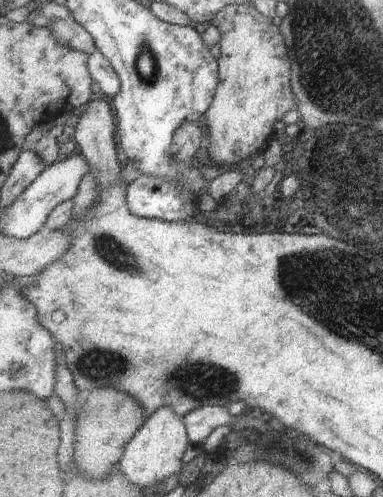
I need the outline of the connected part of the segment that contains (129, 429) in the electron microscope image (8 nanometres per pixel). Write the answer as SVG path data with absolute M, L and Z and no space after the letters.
M117 388L95 390L87 398L75 423L75 434L77 434L75 454L77 454L77 464L87 472L87 476L93 476L93 480L101 480L109 476L113 468L119 465L126 455L127 446L138 435L149 417L145 416L145 410L133 396Z

